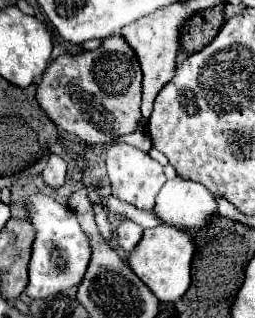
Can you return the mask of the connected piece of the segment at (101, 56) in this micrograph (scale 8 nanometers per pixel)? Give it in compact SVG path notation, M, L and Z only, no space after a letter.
M113 35L95 51L59 55L43 73L37 103L57 127L87 145L107 145L133 133L141 121L141 69L135 53L119 35Z

